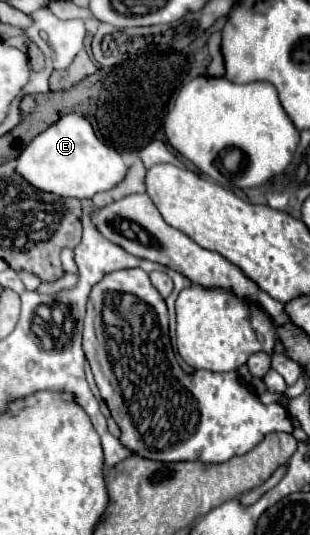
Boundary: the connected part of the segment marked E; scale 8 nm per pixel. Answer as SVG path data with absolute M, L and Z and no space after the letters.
M70 112L54 122L48 130L38 134L22 150L16 172L20 172L20 176L44 192L90 200L94 194L120 184L128 172L128 166L124 164L120 150L106 146L96 136L90 120L84 114Z

